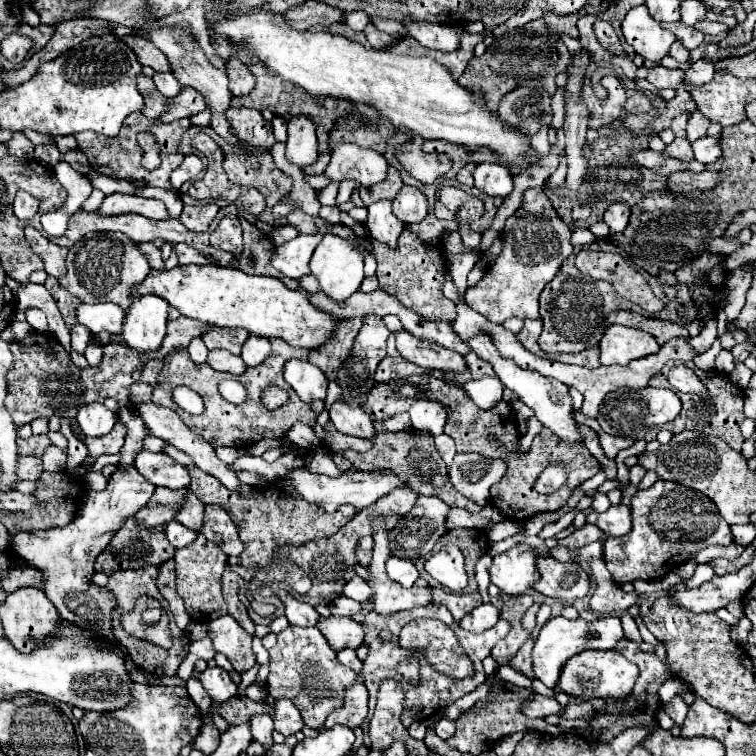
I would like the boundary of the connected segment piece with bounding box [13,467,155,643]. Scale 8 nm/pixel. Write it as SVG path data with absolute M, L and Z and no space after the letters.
M119 467L107 481L103 491L89 493L81 505L79 515L65 527L49 531L31 531L13 535L15 553L41 569L45 585L45 595L53 601L63 621L71 625L85 627L95 633L103 633L101 641L117 641L113 635L111 613L115 609L115 597L105 587L99 587L91 581L95 573L93 563L97 555L109 545L113 535L121 529L123 519L135 515L153 495L155 485L149 483L135 467Z

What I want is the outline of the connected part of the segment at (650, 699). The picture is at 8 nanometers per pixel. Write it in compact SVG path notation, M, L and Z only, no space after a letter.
M621 639L615 649L621 655L625 655L631 663L637 663L637 667L641 671L631 697L625 697L625 701L623 699L607 699L607 709L605 711L597 711L595 717L591 717L591 719L566 720L564 717L561 717L558 726L563 732L569 731L572 728L593 729L593 731L605 729L605 733L599 735L599 739L601 741L611 741L623 729L629 729L629 727L635 727L635 725L649 727L649 725L657 723L657 711L659 711L659 705L661 705L659 697L657 697L657 689L659 689L659 685L665 679L669 679L667 671L669 665L663 663L663 661L659 661L659 657L655 653L643 653L643 651L639 651L639 647L635 643L631 643L631 641L627 641L627 639Z

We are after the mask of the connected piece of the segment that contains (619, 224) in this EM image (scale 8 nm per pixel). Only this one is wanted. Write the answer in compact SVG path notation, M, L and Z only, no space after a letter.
M615 201L607 211L605 211L605 217L603 221L609 225L611 231L623 231L623 227L627 225L629 221L629 207L621 201Z

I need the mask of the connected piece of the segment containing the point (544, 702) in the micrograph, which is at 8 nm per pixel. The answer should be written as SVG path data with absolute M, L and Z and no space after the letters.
M535 695L529 697L529 701L525 701L525 709L521 709L527 717L537 719L537 717L547 717L547 715L555 715L555 713L563 713L565 709L553 699L553 697L543 697L543 695Z

